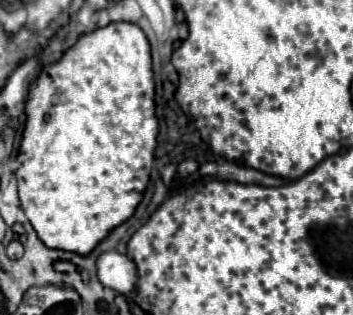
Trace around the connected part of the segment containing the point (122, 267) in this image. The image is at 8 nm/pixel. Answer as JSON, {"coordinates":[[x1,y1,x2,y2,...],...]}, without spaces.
{"coordinates":[[118,251,102,253,96,263,96,269,100,283,122,295,132,293,138,283,136,263,128,255,122,255]]}

